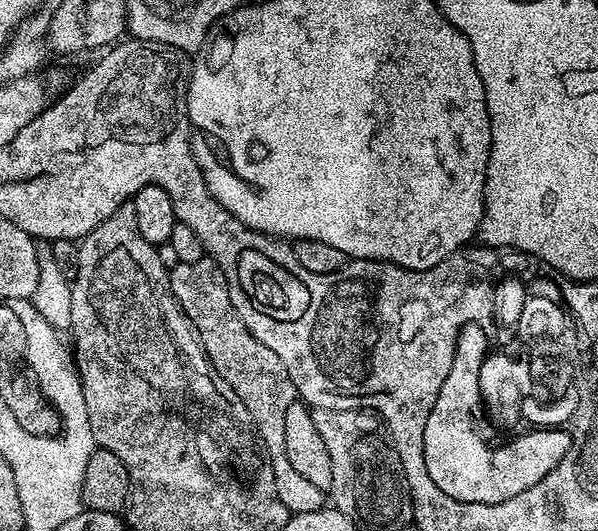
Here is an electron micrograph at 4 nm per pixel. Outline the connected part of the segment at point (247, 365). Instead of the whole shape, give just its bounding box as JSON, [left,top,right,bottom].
[168,257,325,515]

